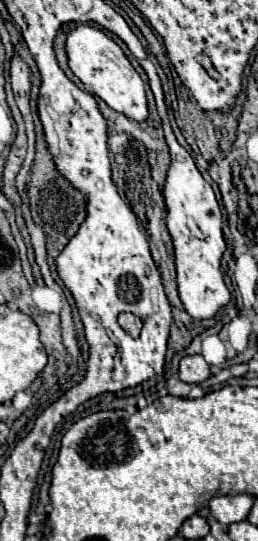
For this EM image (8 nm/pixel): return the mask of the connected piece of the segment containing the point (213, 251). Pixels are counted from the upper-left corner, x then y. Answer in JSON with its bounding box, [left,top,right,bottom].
[146,71,232,321]

